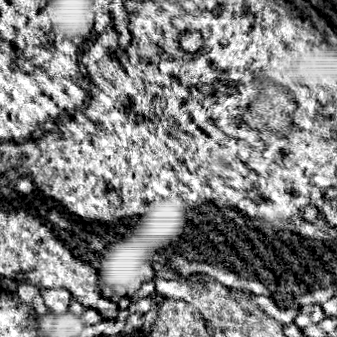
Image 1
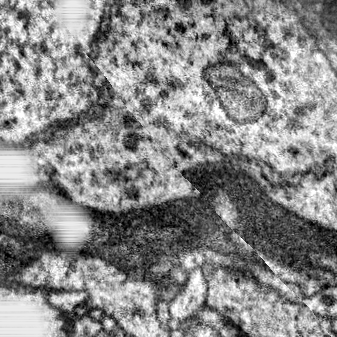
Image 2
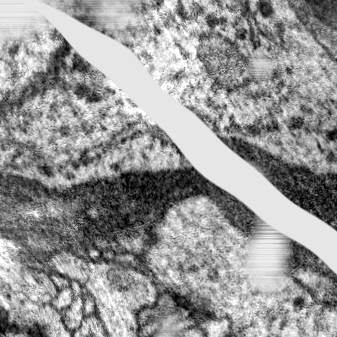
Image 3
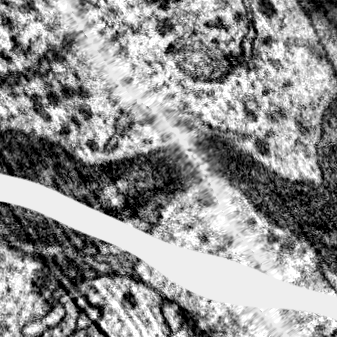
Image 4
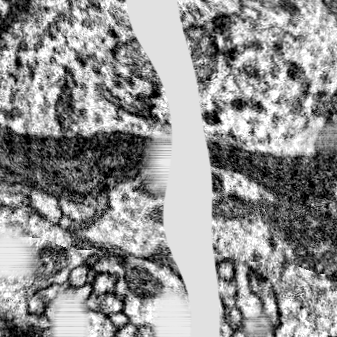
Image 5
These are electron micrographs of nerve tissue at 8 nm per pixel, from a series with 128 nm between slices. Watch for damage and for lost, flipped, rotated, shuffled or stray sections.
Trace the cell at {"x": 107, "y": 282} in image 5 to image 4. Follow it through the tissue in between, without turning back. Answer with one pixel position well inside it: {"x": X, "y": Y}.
{"x": 91, "y": 316}

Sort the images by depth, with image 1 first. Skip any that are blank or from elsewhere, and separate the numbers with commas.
1, 2, 3, 4, 5

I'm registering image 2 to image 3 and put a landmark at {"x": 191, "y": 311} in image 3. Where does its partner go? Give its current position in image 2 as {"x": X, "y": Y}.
{"x": 224, "y": 317}

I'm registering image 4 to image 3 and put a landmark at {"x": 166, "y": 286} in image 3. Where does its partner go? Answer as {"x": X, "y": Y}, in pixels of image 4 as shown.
{"x": 169, "y": 301}

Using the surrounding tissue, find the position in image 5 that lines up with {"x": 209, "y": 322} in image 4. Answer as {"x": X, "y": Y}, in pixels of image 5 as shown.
{"x": 258, "y": 276}

